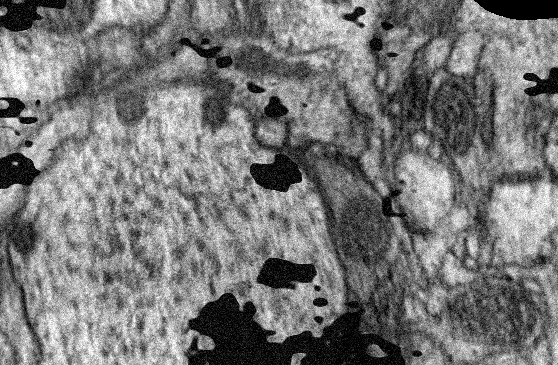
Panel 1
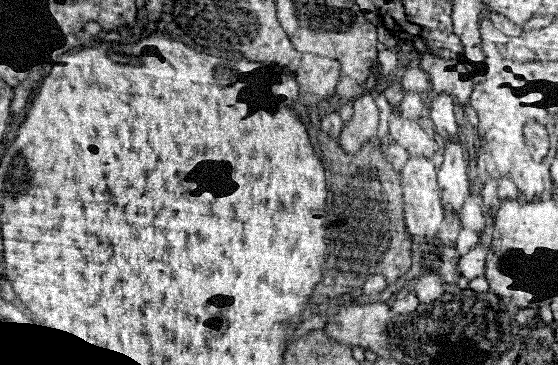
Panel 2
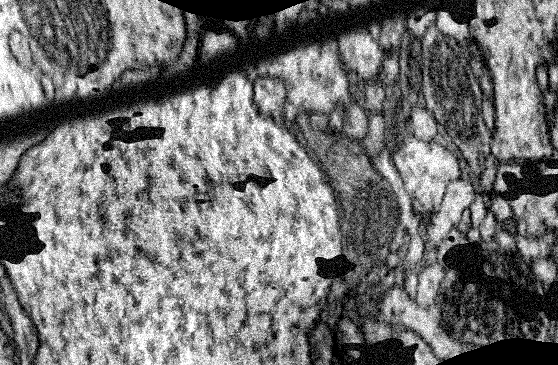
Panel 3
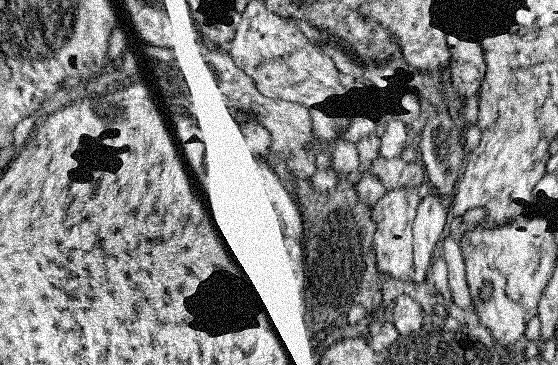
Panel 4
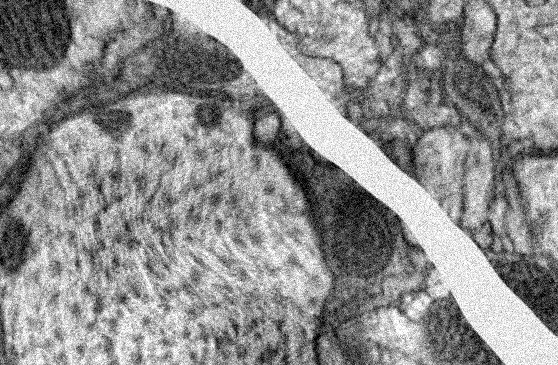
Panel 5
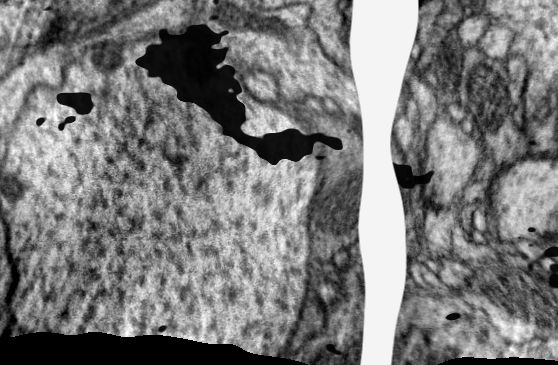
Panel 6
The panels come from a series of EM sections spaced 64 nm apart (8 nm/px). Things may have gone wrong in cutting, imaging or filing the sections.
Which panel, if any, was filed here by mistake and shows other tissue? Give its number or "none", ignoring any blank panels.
none

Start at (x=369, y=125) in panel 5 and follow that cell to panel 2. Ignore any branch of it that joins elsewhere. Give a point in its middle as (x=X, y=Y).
(x=396, y=155)

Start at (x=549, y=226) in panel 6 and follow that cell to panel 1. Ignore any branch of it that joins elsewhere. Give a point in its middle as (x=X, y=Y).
(x=519, y=217)

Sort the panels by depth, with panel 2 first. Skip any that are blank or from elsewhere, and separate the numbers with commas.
2, 4, 5, 3, 1, 6

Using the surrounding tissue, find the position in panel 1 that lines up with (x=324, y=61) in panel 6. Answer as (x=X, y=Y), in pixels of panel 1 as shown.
(x=343, y=108)

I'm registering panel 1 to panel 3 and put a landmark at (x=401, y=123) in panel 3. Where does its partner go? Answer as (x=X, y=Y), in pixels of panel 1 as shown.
(x=399, y=143)

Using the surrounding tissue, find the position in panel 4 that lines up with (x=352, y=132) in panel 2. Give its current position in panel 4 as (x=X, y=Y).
(x=331, y=173)

